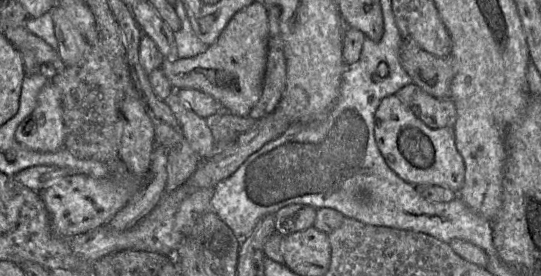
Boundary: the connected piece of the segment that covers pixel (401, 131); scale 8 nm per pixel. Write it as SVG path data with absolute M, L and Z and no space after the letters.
M396 95L385 97L375 112L374 136L388 167L412 184L432 184L448 188L457 195L465 180L465 164L455 144L454 127L431 129Z

